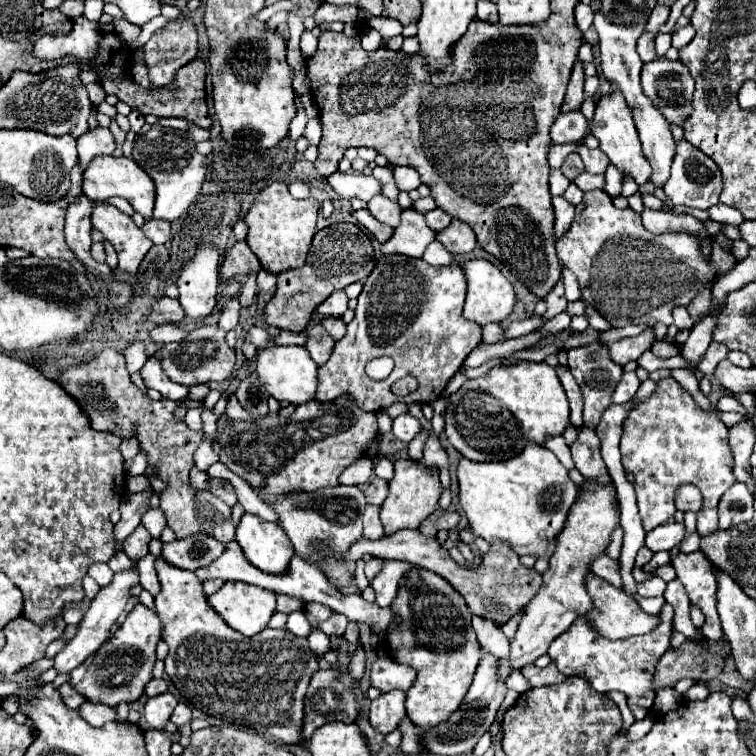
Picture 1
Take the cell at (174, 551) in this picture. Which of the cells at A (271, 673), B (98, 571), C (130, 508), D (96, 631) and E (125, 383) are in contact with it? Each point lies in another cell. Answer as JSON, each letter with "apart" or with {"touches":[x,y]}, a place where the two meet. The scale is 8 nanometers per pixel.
{"A":{"touches":[176,565]},"B":"apart","C":"apart","D":"apart","E":{"touches":[205,533]}}

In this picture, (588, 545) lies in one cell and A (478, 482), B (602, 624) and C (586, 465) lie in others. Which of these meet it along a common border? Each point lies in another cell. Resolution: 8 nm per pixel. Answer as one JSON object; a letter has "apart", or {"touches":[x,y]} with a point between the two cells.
{"A":{"touches":[568,513]},"B":{"touches":[588,593]},"C":{"touches":[598,484]}}

